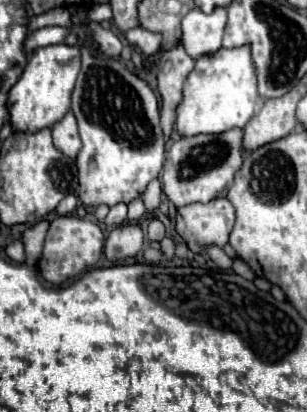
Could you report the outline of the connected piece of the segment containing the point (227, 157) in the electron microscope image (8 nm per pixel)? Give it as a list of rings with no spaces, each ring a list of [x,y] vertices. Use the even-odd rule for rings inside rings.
[[[227,130],[225,134],[199,134],[193,138],[181,136],[167,152],[163,166],[163,192],[179,208],[193,202],[211,202],[227,190],[235,172],[243,164],[243,130]]]

